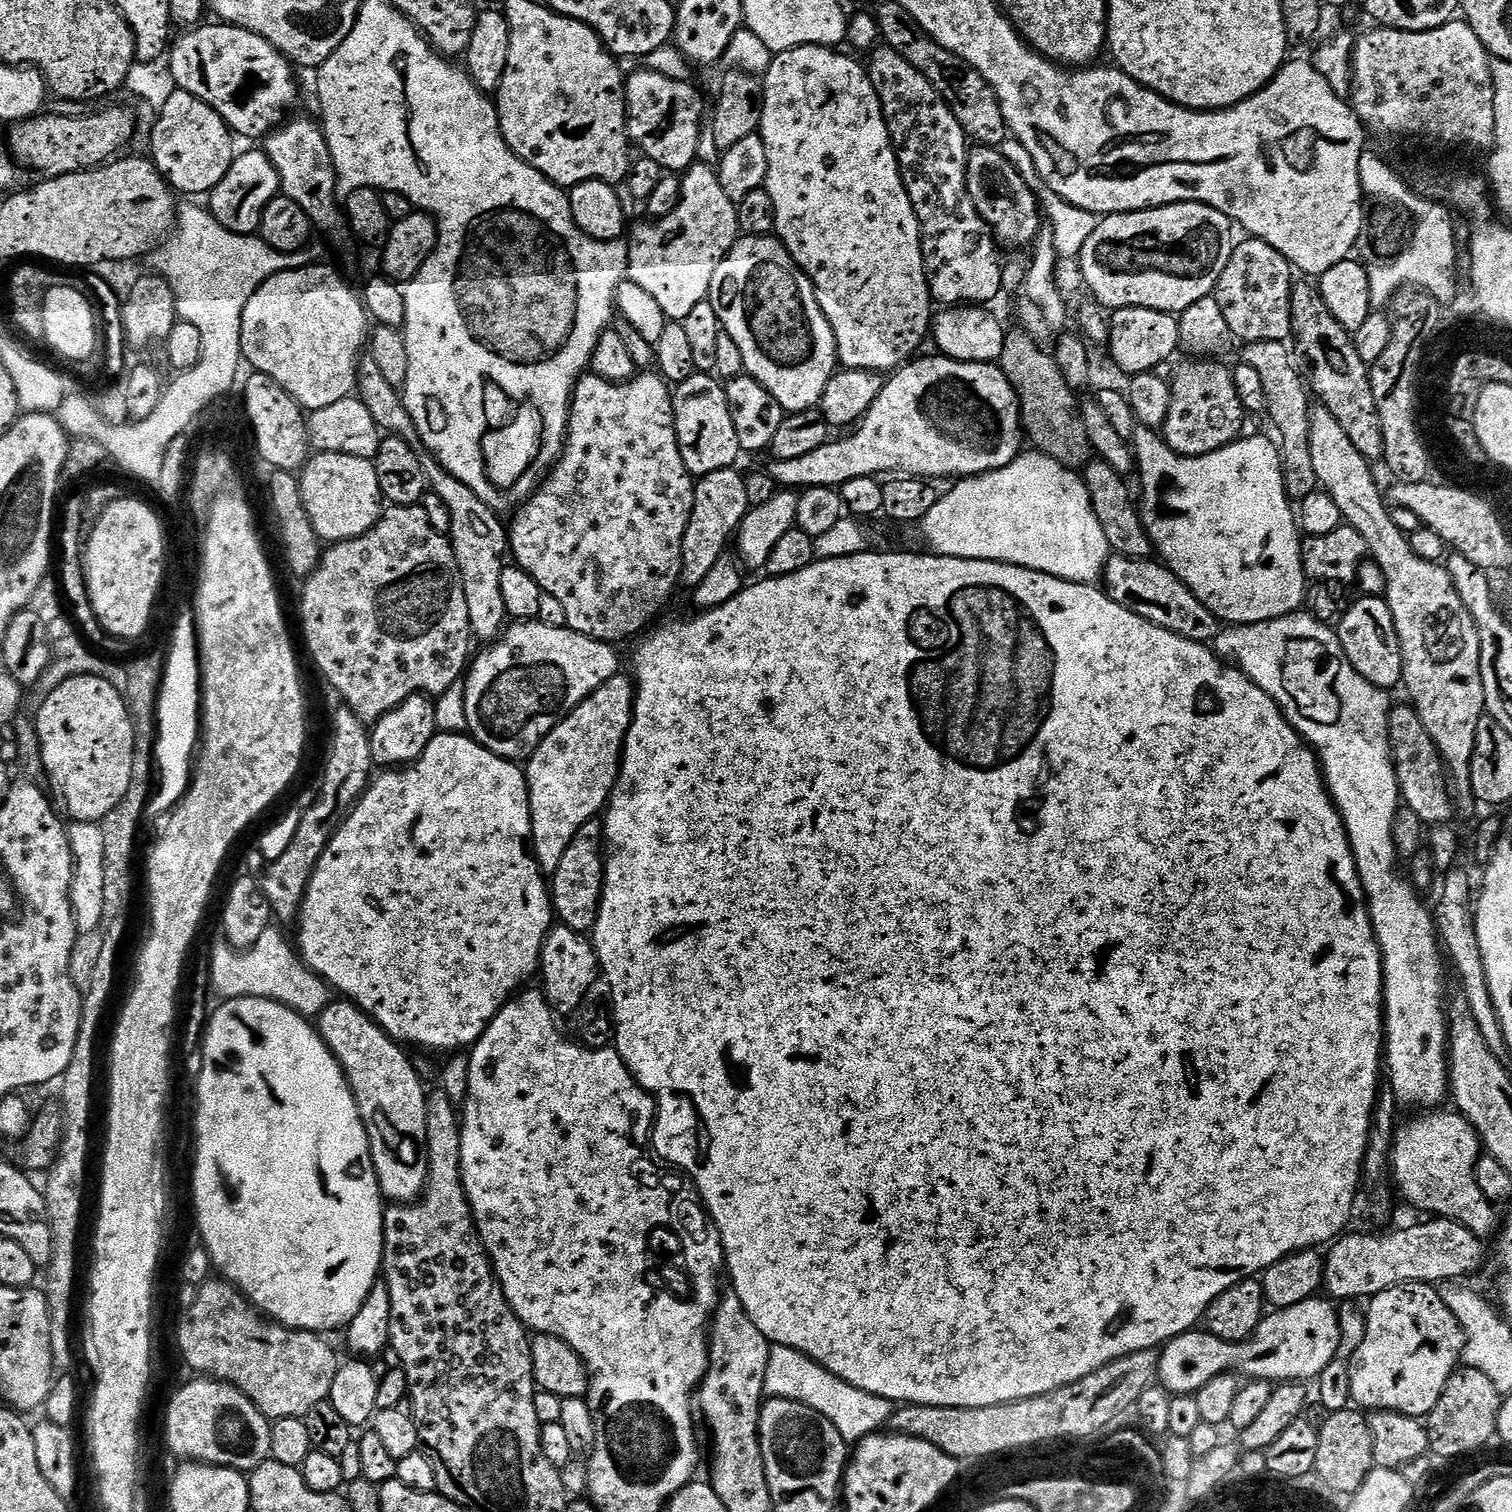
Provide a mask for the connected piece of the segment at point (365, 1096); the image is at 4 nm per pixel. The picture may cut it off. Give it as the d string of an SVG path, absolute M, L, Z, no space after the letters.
M334 1000L331 1002L323 1014L318 1017L318 1031L320 1037L324 1039L325 1046L335 1054L336 1060L339 1061L340 1067L343 1069L344 1075L348 1079L348 1084L355 1094L356 1105L359 1107L360 1116L363 1118L364 1126L367 1130L369 1152L372 1156L372 1161L374 1162L381 1195L391 1203L413 1203L423 1195L424 1187L428 1183L429 1168L428 1135L426 1134L426 1102L428 1101L428 1097L424 1082L420 1079L415 1068L415 1063L411 1058L409 1060L405 1054L407 1051L397 1041L393 1040L375 1020L365 1015L356 1004L353 1004L349 1000Z

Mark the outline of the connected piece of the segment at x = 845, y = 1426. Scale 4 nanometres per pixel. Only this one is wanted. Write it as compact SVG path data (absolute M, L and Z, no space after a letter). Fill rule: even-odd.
M781 1344L775 1345L770 1354L764 1391L769 1397L778 1400L793 1400L810 1406L810 1410L831 1422L838 1434L842 1434L842 1438L849 1442L859 1442L879 1433L894 1411L893 1401L866 1390L858 1390L858 1386L850 1386L850 1382L838 1378L809 1356L803 1356L798 1350Z

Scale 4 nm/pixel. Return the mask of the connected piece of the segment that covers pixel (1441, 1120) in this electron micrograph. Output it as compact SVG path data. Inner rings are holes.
M1428 1110L1420 1116L1417 1120L1408 1120L1399 1125L1396 1129L1396 1139L1392 1142L1392 1155L1390 1157L1390 1172L1394 1177L1394 1184L1400 1187L1400 1192L1404 1195L1404 1200L1408 1204L1413 1204L1420 1212L1428 1212L1424 1214L1431 1214L1436 1218L1443 1218L1445 1220L1456 1220L1462 1226L1466 1226L1476 1236L1481 1238L1487 1238L1488 1235L1495 1233L1498 1228L1498 1220L1496 1224L1496 1211L1498 1211L1497 1205L1488 1201L1486 1196L1482 1194L1482 1190L1478 1188L1478 1182L1476 1181L1476 1166L1482 1157L1482 1145L1480 1143L1480 1136L1474 1130L1474 1126L1465 1118L1461 1116L1459 1111L1451 1110L1452 1112L1444 1112L1445 1110Z

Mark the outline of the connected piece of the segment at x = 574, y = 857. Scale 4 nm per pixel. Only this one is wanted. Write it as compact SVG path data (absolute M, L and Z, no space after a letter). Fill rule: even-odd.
M591 822L578 830L577 836L566 849L556 873L550 876L550 895L559 923L583 934L596 927L600 913L600 899L604 896L604 861L606 837L599 823Z

